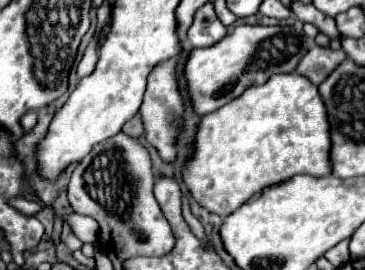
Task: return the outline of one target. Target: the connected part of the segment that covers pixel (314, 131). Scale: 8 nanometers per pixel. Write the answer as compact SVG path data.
M293 72L271 76L267 84L247 88L239 100L233 100L231 104L225 104L223 108L203 116L195 138L195 154L185 166L183 180L203 208L219 216L229 216L253 194L297 174L331 174L331 136L327 108L317 86L309 78Z

